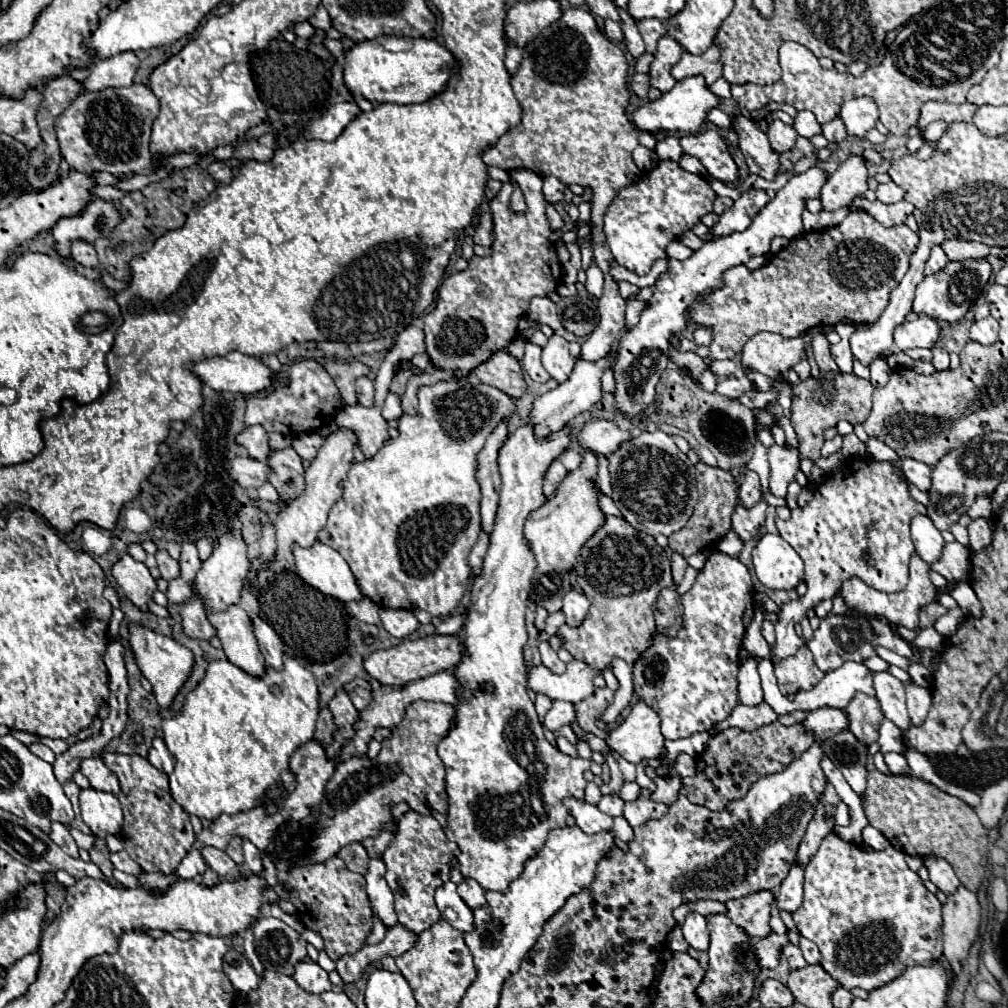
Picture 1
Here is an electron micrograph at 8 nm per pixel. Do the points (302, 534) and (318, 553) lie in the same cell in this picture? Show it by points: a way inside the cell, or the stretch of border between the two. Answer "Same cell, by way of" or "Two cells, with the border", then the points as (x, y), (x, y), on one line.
Two cells, with the border (293, 565), (294, 560), (292, 555), (292, 547), (296, 543), (302, 547), (309, 547), (312, 546), (318, 539)

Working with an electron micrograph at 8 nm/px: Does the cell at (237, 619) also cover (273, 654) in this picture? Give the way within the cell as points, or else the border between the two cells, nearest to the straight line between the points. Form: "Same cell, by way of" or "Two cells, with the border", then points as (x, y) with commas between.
Two cells, with the border (250, 616), (253, 634), (254, 637), (257, 639), (258, 649), (261, 651), (262, 657), (265, 659), (266, 666)

